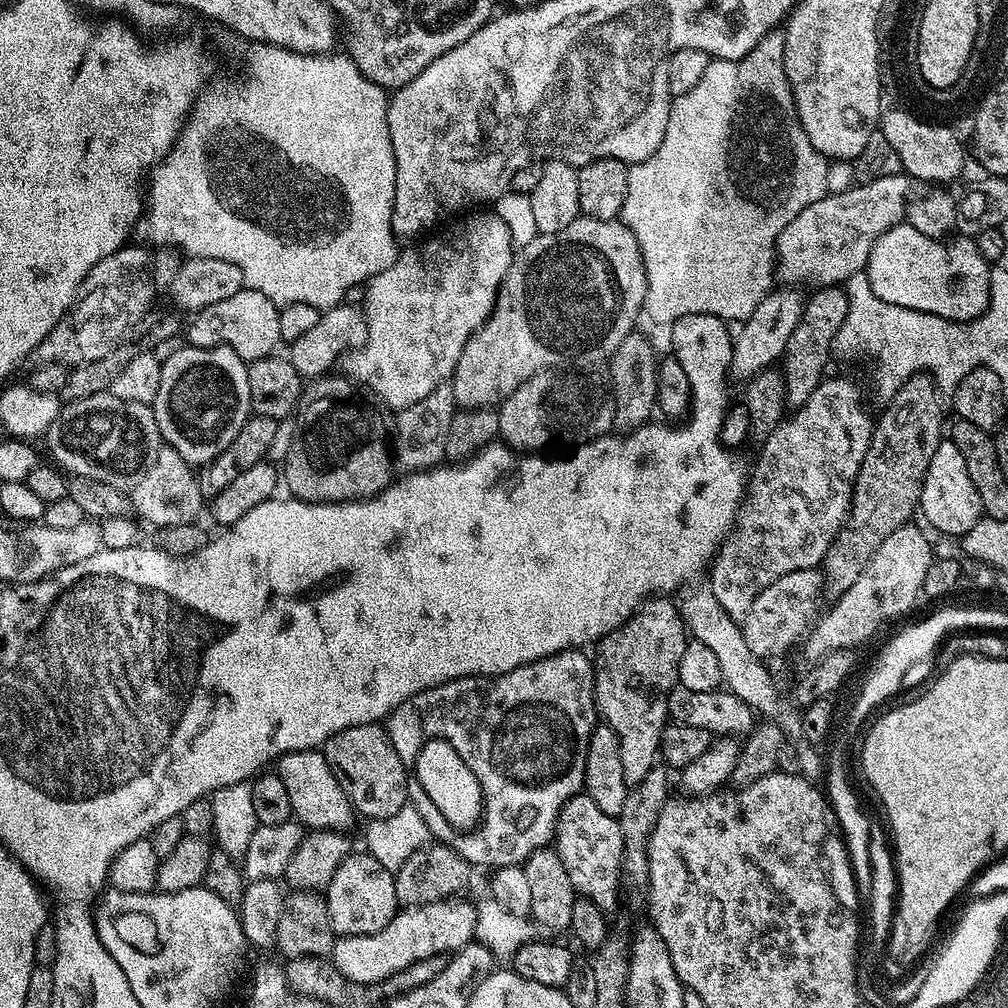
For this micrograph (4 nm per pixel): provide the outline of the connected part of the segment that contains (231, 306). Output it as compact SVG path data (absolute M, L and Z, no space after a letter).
M241 288L238 294L222 302L214 302L214 306L206 306L191 317L192 325L187 325L187 343L193 348L225 347L234 350L245 362L261 360L263 356L273 355L277 351L276 344L281 343L278 330L280 308L266 294L253 288Z

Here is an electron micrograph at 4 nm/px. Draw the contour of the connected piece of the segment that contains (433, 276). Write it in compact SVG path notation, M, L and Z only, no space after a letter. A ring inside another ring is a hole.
M495 211L473 212L476 212L473 216L461 215L453 228L432 234L437 236L429 235L425 244L416 244L405 252L403 249L391 266L363 285L362 311L368 337L363 348L344 353L338 368L349 380L359 384L389 409L414 406L414 402L422 402L430 390L441 387L456 369L468 339L486 323L496 305L500 284L512 264L514 245L506 222L502 222Z

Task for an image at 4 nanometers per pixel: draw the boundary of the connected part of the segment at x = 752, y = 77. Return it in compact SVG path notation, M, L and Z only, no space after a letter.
M780 30L767 32L740 60L709 59L706 66L706 74L698 78L698 86L694 90L686 90L686 94L675 97L668 109L668 121L666 122L666 134L662 138L662 146L650 154L642 162L631 165L628 169L628 185L626 186L626 202L622 206L620 216L622 223L634 234L638 242L638 250L642 254L644 272L648 276L648 289L644 295L643 311L656 324L671 326L675 320L690 314L710 314L717 320L725 322L743 322L754 314L758 302L766 298L774 288L774 269L776 267L776 240L814 202L829 195L826 186L826 174L829 161L812 145L810 138L806 138L806 130L802 130L800 119L794 106L794 94L790 90L790 82L786 78L784 69L784 33Z

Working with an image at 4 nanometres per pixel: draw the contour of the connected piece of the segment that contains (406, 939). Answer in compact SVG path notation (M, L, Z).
M464 899L439 900L413 908L404 906L390 923L374 934L341 936L332 948L332 965L343 976L350 978L350 982L377 984L422 958L430 958L434 954L454 954L462 946L473 943L476 935L476 904Z

